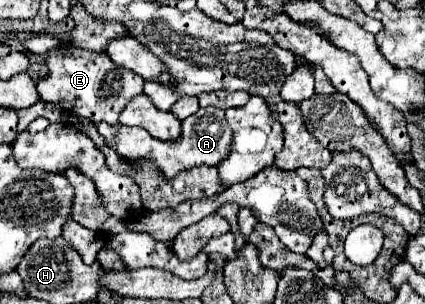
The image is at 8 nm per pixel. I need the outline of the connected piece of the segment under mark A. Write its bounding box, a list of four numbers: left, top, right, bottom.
[98,107,232,179]

